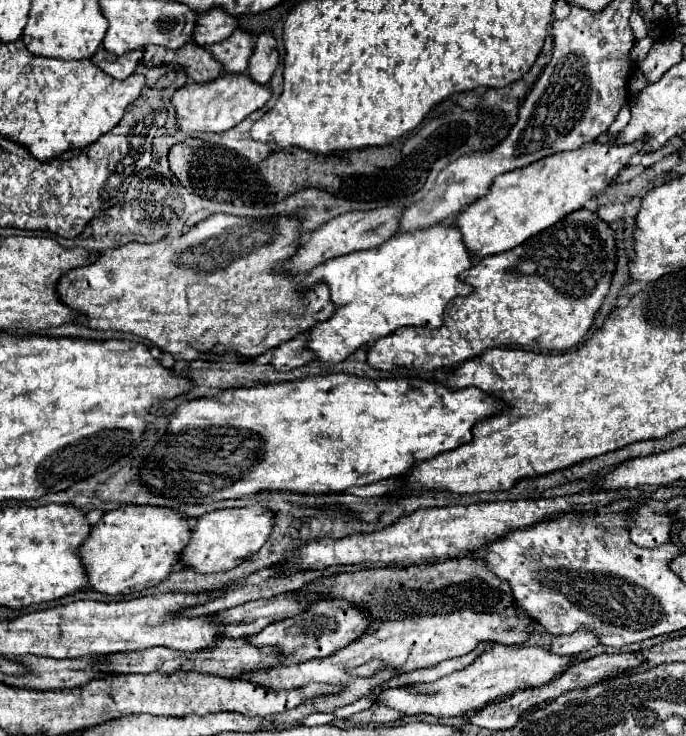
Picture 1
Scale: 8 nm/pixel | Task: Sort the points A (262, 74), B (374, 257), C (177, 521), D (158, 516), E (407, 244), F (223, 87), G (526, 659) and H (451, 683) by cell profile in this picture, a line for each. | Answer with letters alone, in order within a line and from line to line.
A
B E
C D
F
G H

